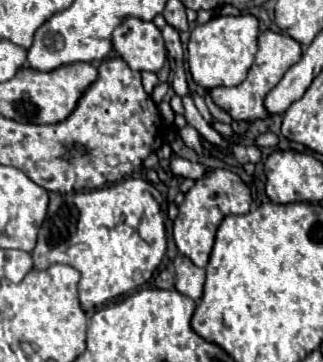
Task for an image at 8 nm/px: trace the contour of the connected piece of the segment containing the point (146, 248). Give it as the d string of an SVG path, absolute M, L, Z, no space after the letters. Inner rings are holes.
M129 177L121 183L113 183L109 187L101 187L87 193L75 195L49 195L49 215L43 221L37 237L37 245L33 249L35 269L47 269L53 263L65 263L75 267L81 273L79 281L79 301L83 311L93 311L103 305L107 299L119 297L123 293L135 291L143 283L147 283L153 271L159 267L165 255L165 223L159 209L159 203L149 193L149 183L145 179Z

